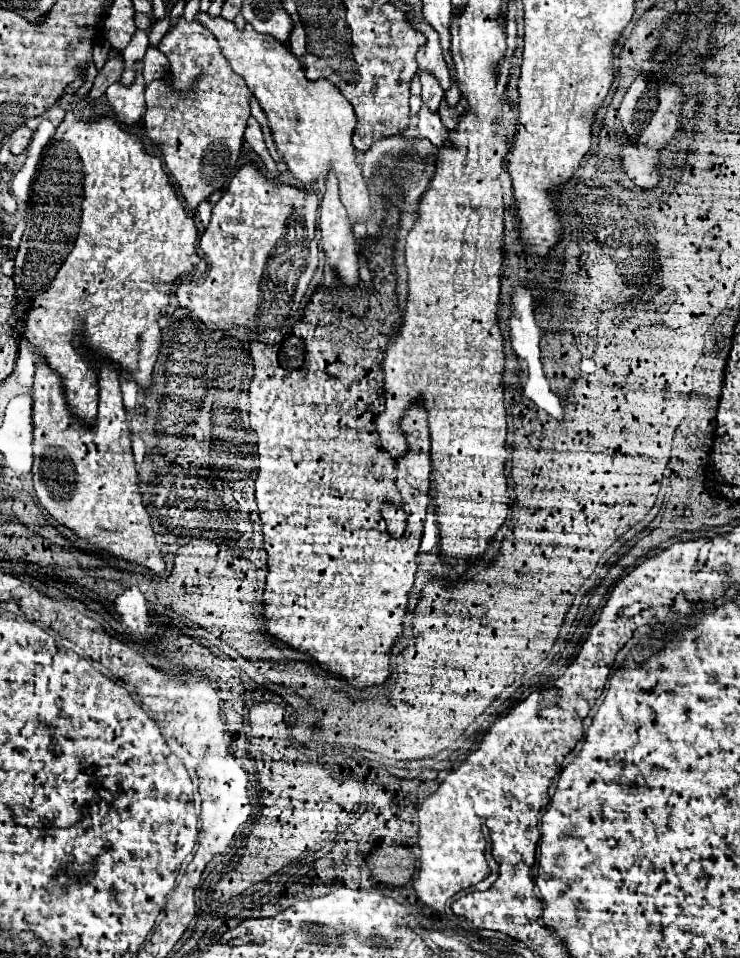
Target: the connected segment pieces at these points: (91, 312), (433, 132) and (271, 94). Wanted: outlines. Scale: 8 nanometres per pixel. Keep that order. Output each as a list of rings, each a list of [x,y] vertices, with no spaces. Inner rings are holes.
[[[66,112],[64,120],[60,122],[60,126],[56,128],[54,138],[46,144],[34,182],[32,182],[32,190],[30,190],[30,206],[28,206],[28,222],[26,222],[26,230],[24,236],[20,240],[18,246],[18,254],[16,254],[16,286],[18,286],[18,298],[20,304],[18,306],[18,318],[26,322],[26,330],[24,336],[28,338],[28,342],[34,346],[34,354],[44,356],[46,362],[50,364],[50,368],[54,366],[54,370],[64,378],[64,392],[66,392],[66,400],[70,410],[80,416],[84,422],[92,424],[96,418],[96,406],[98,406],[98,376],[94,372],[94,368],[90,366],[90,362],[80,354],[74,352],[72,348],[72,334],[80,334],[84,338],[84,346],[94,352],[94,354],[106,354],[106,358],[110,358],[112,362],[120,364],[126,372],[130,372],[134,376],[134,380],[138,382],[138,386],[146,388],[150,386],[150,378],[152,378],[152,368],[158,356],[158,346],[160,346],[160,326],[158,326],[158,318],[166,314],[168,308],[168,296],[172,290],[172,284],[176,282],[176,278],[200,278],[206,270],[206,262],[198,256],[196,248],[198,248],[198,228],[194,218],[186,212],[176,186],[172,184],[172,180],[168,178],[168,174],[164,172],[162,160],[156,154],[150,154],[150,146],[136,134],[136,132],[128,132],[130,128],[126,128],[124,124],[116,122],[112,116],[100,116],[94,120],[80,120],[76,118],[74,112]]]
[[[422,104],[418,112],[418,132],[422,138],[428,138],[434,146],[440,146],[446,138],[446,128],[442,126],[438,112],[432,112],[426,104]]]
[[[198,12],[196,22],[216,36],[232,70],[244,78],[246,86],[260,102],[268,116],[276,148],[280,150],[290,172],[302,184],[308,184],[324,178],[328,170],[334,168],[340,182],[340,198],[352,224],[364,222],[372,214],[372,206],[366,180],[362,178],[356,150],[352,146],[356,116],[342,92],[332,82],[326,82],[326,78],[310,82],[306,78],[306,68],[286,44],[278,42],[274,36],[256,32],[250,24],[238,30],[232,20],[224,20],[222,16],[212,18],[208,12]]]

